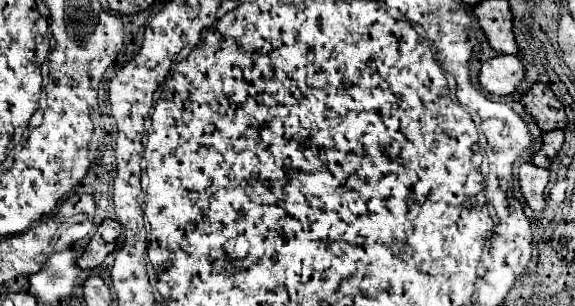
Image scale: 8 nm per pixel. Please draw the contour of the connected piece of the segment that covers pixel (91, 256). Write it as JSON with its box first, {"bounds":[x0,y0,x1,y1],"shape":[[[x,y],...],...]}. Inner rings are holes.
{"bounds":[77,233,115,269],"shape":[[[97,233],[97,235],[89,241],[85,253],[79,257],[77,265],[79,265],[81,269],[95,269],[95,267],[99,267],[99,265],[105,261],[105,257],[107,257],[113,249],[115,249],[115,245],[105,243],[105,241],[101,239],[101,235]]]}

